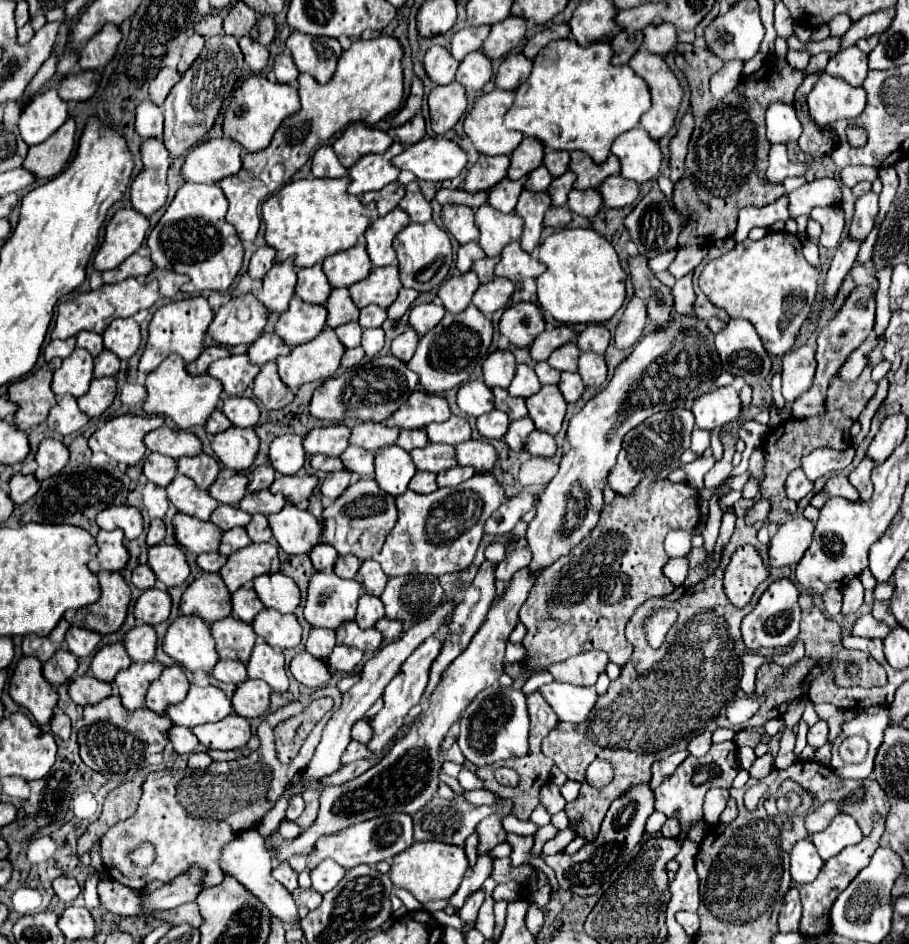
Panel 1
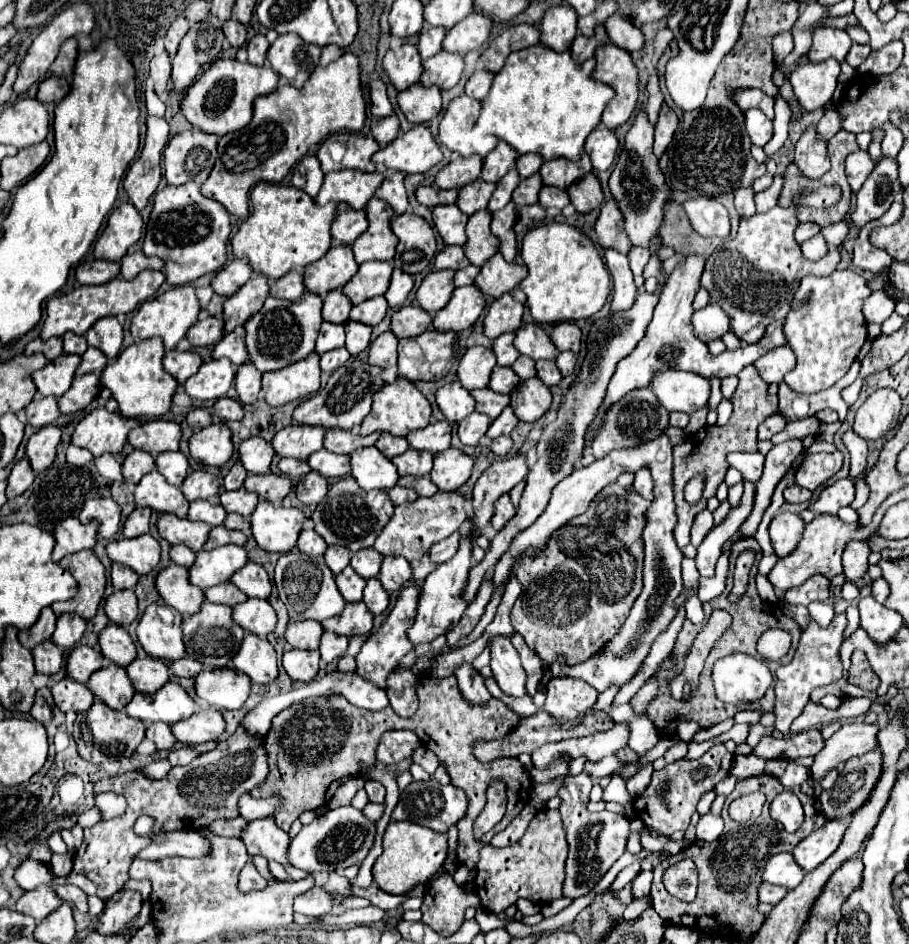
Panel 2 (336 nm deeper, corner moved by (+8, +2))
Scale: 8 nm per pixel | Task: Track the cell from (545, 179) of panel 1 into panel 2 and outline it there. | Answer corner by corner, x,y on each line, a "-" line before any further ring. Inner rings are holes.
512,167
512,169
506,173
506,177
502,177
502,181
498,181
498,187
496,187
496,191
494,191
492,199
490,199
488,211
494,213
494,211
504,209
504,205
512,199
512,193
514,193
514,189
518,187
518,183
520,183
520,175
518,175
516,167

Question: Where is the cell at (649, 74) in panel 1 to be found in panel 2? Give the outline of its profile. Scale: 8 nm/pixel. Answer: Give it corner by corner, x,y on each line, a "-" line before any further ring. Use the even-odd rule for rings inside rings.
606,43
596,51
594,77
616,91
614,101
606,107
602,123
608,129
616,129
626,123
638,105
638,69
632,55
626,49

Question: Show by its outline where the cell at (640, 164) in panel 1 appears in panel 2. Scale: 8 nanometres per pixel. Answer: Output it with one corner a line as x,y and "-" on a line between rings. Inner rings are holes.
606,127
594,129
594,133
590,133
590,137
586,139
584,149
592,159
592,167
596,171
606,171
616,159
618,137
614,131
610,131

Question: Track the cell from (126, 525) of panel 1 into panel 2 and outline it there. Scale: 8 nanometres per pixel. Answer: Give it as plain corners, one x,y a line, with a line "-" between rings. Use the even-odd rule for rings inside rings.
90,499
80,511
80,523
90,523
92,519
100,521
98,535
110,539
120,529
120,505
112,499

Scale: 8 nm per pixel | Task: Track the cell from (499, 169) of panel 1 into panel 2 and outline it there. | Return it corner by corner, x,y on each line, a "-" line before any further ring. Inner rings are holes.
472,155
472,157
460,157
440,169
436,175
436,185
440,189
462,189
464,185
476,181
482,171
482,157

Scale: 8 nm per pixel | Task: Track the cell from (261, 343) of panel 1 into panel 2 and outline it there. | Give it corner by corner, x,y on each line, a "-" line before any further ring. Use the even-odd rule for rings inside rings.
236,329
232,333
226,333
220,343
214,345
214,359
228,357
236,367
248,361
248,349
246,349
246,329

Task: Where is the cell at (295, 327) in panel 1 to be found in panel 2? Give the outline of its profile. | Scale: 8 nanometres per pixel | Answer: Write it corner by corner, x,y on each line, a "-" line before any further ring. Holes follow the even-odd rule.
306,291
298,301
284,301
268,297
260,313
246,323
246,347
250,361
262,373
282,369
290,363
304,359
314,351
318,329
322,325
322,297

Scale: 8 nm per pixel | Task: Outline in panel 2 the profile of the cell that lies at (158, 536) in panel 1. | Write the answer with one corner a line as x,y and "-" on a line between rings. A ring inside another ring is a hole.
136,507
130,517
124,523
124,537
138,537
138,535
126,535
126,533
148,533
148,525
150,525
150,507

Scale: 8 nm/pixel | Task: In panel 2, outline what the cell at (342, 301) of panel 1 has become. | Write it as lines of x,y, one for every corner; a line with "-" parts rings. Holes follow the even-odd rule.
334,289
326,295
324,299
324,309
322,309
322,317
330,323
346,323
348,321
348,313
352,309
352,303
348,297
344,297
342,291

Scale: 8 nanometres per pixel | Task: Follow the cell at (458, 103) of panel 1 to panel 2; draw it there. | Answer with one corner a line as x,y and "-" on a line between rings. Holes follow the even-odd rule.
416,83
398,95
398,105
410,123
426,123
442,109
440,89

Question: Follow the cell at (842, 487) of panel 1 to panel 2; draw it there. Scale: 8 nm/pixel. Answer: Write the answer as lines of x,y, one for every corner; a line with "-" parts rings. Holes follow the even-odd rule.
846,477
846,479
838,479
830,487
826,487
820,493
818,501
810,505
810,509
818,511
818,513
838,513
840,507
850,505
852,501
854,501
854,481
850,477

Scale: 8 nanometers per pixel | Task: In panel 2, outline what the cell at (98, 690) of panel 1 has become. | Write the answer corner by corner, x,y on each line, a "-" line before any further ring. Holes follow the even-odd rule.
70,677
56,683
52,687
52,695
54,695
56,707
64,713
66,711
86,711
86,709
90,709
92,701
94,701
94,693
86,685
78,683

